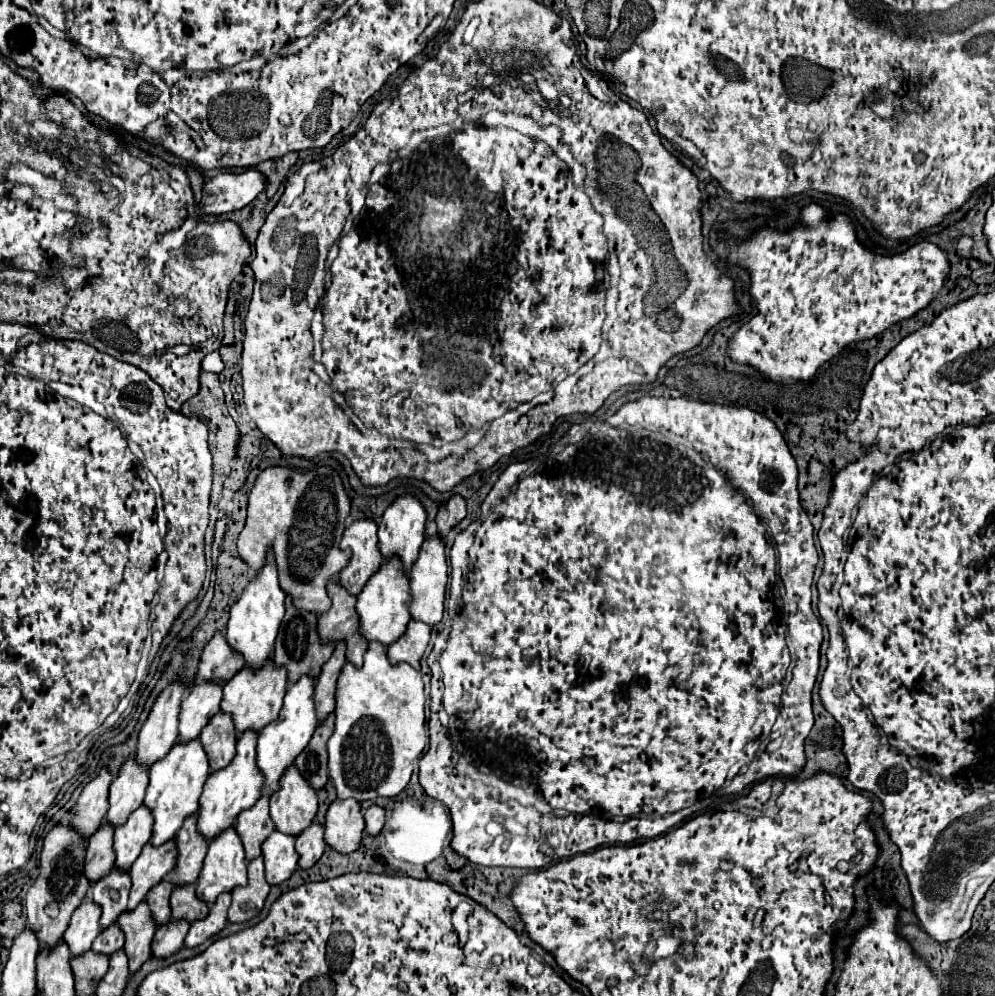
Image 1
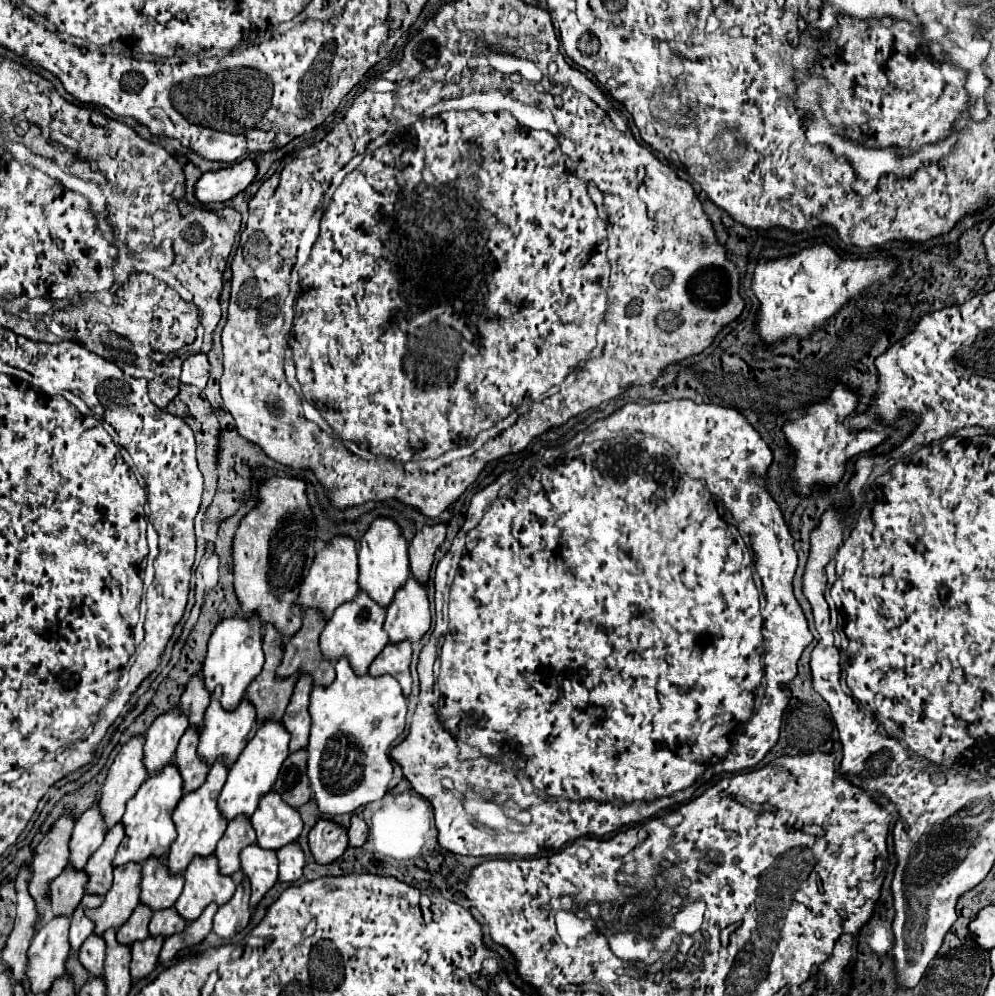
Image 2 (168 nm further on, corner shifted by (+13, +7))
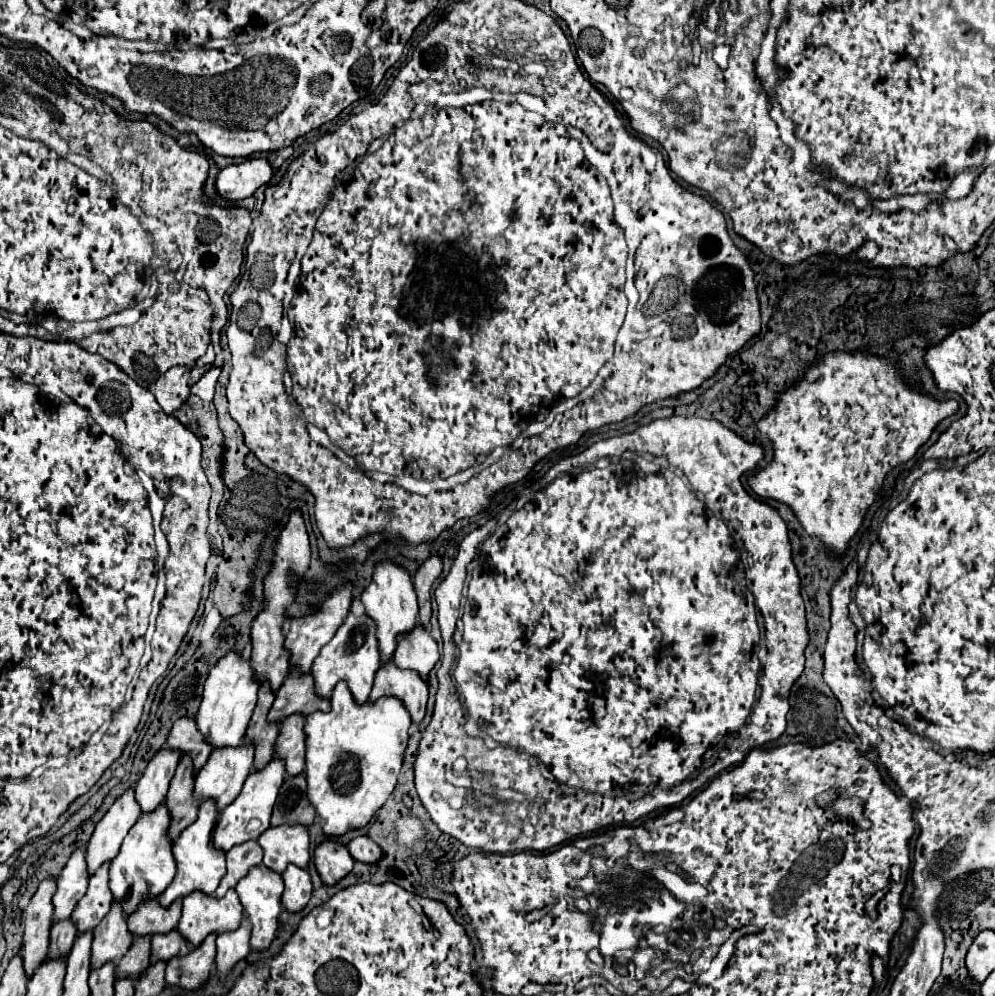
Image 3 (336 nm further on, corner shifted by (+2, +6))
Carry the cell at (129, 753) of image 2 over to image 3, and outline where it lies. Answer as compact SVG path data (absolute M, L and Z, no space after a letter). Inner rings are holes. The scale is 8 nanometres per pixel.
M130 787L102 817L86 845L86 871L90 877L102 863L112 861L118 855L118 847L138 817L138 803L134 803L134 791Z

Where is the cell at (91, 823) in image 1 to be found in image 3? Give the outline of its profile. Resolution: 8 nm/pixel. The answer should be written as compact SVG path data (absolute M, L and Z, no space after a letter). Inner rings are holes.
M46 879L34 897L30 899L24 919L26 919L26 931L24 931L24 943L22 943L22 961L26 977L30 979L38 965L46 961L46 947L50 939L50 915L54 907L50 907L50 895L54 895L54 883L56 879Z

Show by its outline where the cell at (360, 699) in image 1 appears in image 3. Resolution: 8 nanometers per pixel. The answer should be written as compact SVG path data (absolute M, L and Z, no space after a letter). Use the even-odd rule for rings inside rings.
M346 683L334 687L328 713L318 711L306 717L306 797L316 809L322 833L328 839L368 825L372 815L386 803L402 769L408 729L410 713L398 699L378 699L378 703L358 707Z

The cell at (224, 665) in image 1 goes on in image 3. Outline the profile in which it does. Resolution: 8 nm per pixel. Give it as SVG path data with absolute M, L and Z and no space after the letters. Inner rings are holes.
M178 719L166 739L166 747L172 751L180 751L180 755L190 755L192 765L194 765L194 775L198 775L198 771L204 767L204 763L210 757L210 749L206 747L206 743L202 743L200 739L202 735L198 735L196 723L194 719Z

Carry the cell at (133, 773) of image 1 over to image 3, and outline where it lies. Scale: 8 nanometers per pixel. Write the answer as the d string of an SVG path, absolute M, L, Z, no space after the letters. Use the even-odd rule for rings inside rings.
M76 849L56 881L58 889L52 897L52 905L54 905L52 923L70 919L76 903L86 893L88 879L86 879L86 859L84 857L86 857L84 849Z

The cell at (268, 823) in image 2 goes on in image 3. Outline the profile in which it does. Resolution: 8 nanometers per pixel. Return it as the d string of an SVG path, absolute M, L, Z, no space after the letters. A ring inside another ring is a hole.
M306 827L266 829L258 843L264 849L264 865L276 873L284 873L290 863L300 869L306 869L310 863L310 839Z

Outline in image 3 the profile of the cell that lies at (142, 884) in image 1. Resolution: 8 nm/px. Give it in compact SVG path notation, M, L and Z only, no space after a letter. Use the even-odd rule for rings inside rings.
M112 907L92 933L90 969L98 969L126 955L130 947L130 931L126 931L126 919L122 919L122 911L118 911L118 907Z

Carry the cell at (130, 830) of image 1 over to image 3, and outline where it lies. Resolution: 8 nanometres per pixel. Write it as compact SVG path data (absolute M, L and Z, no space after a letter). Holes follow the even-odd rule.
M106 863L106 867L100 867L94 873L94 877L90 877L88 891L78 901L78 905L74 909L74 915L70 917L70 921L76 925L78 935L82 935L86 931L92 931L104 919L104 915L110 911L112 899L110 899L110 889L108 889L108 883L106 883L108 865L110 863Z

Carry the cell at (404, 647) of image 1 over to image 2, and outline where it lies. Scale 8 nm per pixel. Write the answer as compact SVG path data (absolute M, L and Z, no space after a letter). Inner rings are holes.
M411 640L403 642L389 642L383 652L373 660L369 666L371 676L381 676L381 674L393 674L401 688L403 694L411 694L411 674L409 674L409 664L411 664Z

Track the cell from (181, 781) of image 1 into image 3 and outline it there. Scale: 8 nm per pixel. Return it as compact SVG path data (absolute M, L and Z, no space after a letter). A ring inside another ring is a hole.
M166 805L158 807L158 811L152 811L150 815L142 815L134 827L128 831L120 853L110 863L110 891L112 899L122 905L124 915L132 915L138 911L140 903L144 899L158 897L174 879L176 875L176 863L170 855L172 843L166 839L166 827L170 823L170 815L166 815Z

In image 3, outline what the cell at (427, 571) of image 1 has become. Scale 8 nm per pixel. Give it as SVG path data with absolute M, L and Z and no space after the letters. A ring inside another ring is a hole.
M416 625L414 631L410 631L406 639L402 639L392 661L400 669L416 671L422 677L422 681L428 683L428 673L434 669L438 659L440 659L438 645L430 637L430 631L428 629L422 631L422 627Z

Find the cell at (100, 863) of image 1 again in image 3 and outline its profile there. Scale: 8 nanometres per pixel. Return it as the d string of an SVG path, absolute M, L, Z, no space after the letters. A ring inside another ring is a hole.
M70 919L66 923L52 925L50 945L48 945L48 959L66 957L72 949L74 939L76 939L76 931L74 931L74 923L70 923Z

